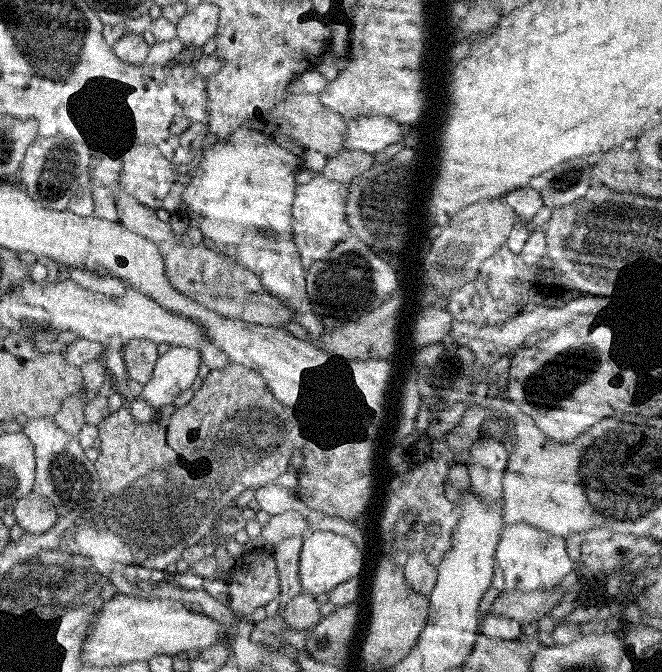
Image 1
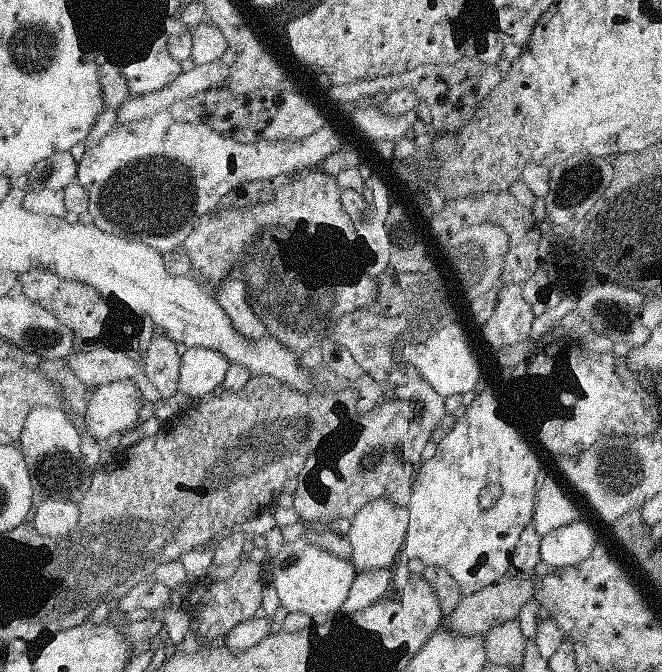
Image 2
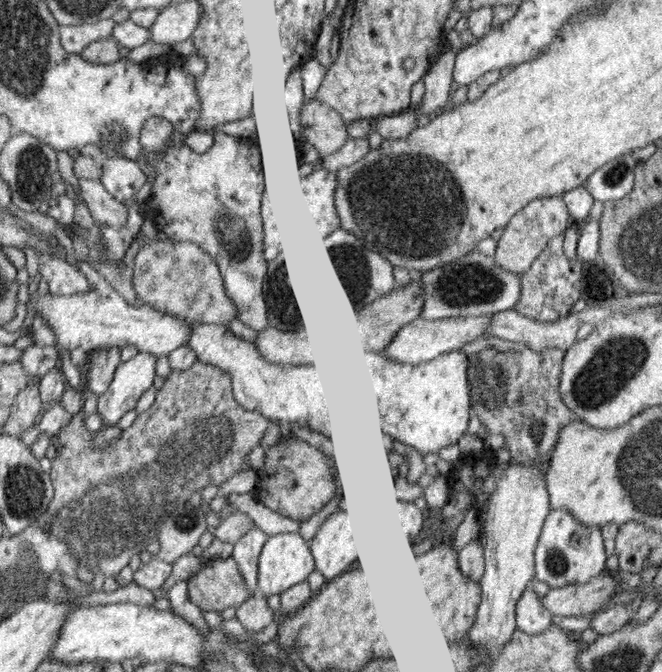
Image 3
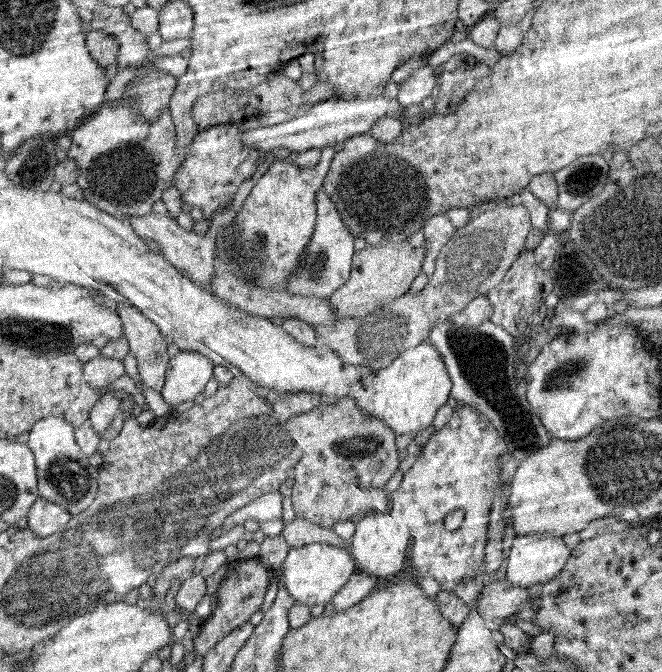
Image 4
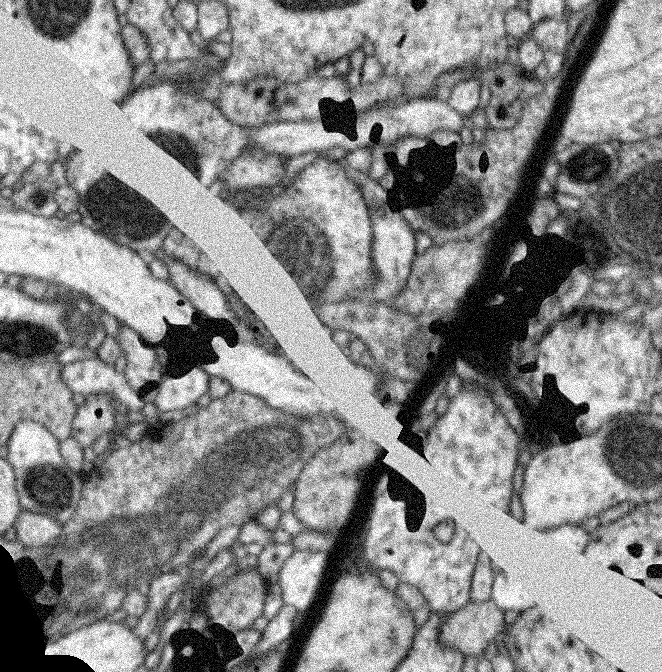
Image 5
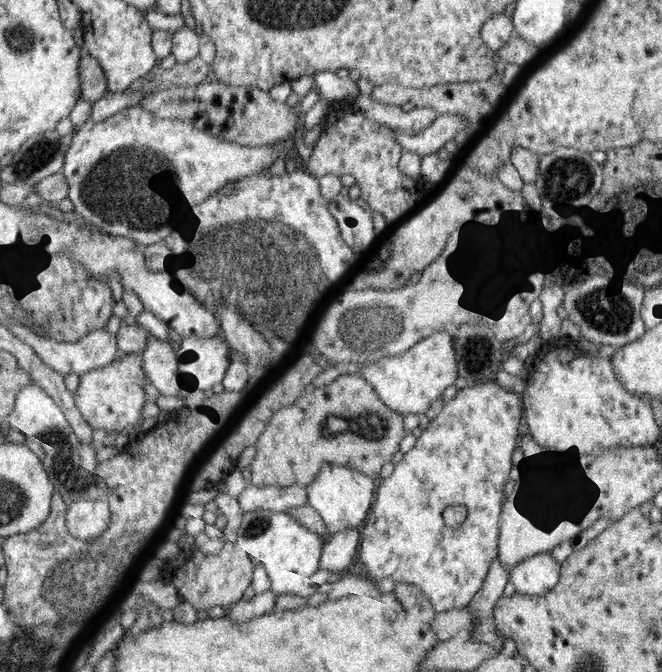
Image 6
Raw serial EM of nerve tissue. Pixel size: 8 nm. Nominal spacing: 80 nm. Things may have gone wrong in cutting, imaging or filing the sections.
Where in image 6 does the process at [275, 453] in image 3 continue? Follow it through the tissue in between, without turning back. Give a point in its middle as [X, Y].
[346, 424]

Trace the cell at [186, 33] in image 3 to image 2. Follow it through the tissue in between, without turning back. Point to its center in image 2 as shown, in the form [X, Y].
[209, 44]

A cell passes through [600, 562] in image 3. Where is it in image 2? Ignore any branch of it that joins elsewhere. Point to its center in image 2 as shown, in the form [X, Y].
[572, 545]

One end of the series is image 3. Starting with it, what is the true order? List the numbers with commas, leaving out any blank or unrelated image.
3, 1, 4, 5, 2, 6

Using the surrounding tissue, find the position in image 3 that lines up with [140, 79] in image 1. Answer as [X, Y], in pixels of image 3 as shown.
[107, 84]

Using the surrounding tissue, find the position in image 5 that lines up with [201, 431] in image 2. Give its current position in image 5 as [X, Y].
[192, 440]

